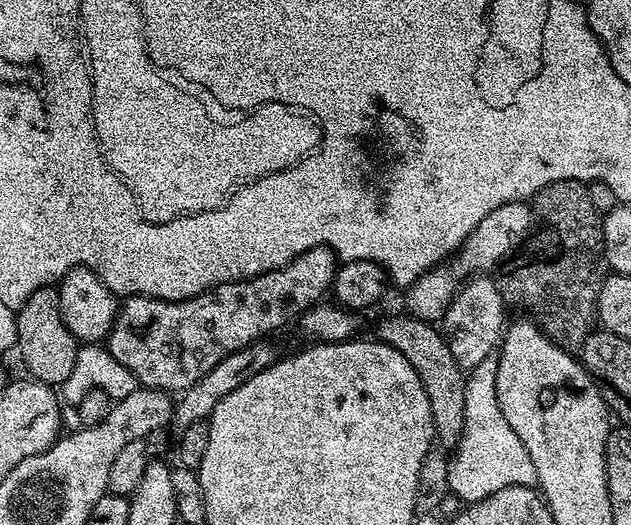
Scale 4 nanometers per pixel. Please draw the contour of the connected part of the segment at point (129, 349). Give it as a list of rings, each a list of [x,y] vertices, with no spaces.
[[[321,244],[316,246],[312,250],[304,250],[289,264],[280,266],[276,270],[271,272],[265,272],[259,276],[254,276],[251,280],[233,280],[231,284],[221,284],[215,288],[209,288],[207,292],[202,292],[199,296],[193,296],[191,300],[157,300],[151,296],[127,296],[121,301],[118,309],[118,315],[114,318],[114,324],[110,327],[110,334],[108,337],[108,347],[112,358],[116,358],[124,366],[128,366],[128,370],[135,375],[139,385],[143,388],[160,388],[167,394],[181,394],[186,391],[187,388],[193,386],[197,380],[204,378],[204,374],[208,374],[208,370],[212,370],[212,366],[216,366],[216,362],[220,362],[228,354],[232,354],[236,350],[241,348],[247,348],[249,344],[254,343],[255,340],[261,340],[269,337],[270,331],[273,328],[282,328],[286,323],[293,321],[295,318],[302,315],[306,309],[310,308],[314,304],[319,303],[323,299],[322,296],[331,291],[334,283],[334,273],[336,271],[336,257],[331,248]]]

